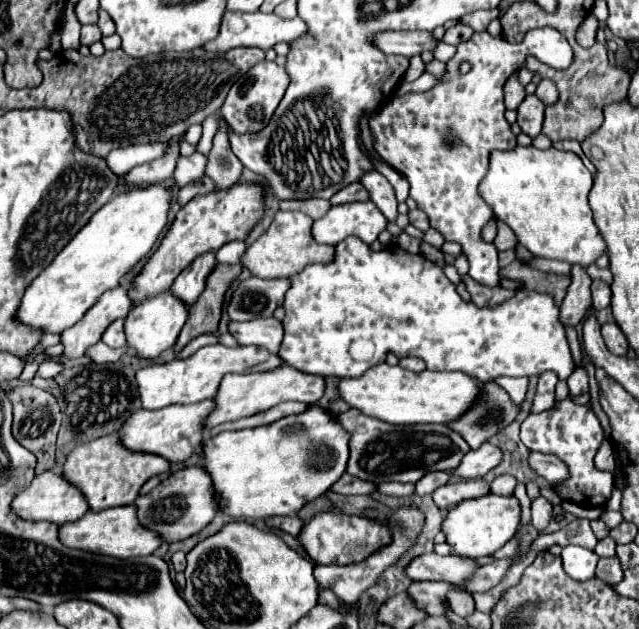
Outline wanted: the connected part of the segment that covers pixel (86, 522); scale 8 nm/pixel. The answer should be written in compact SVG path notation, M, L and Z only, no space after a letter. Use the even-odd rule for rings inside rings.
M127 504L127 506L119 506L119 508L107 508L107 510L101 510L101 512L91 512L89 510L79 520L63 524L61 530L59 530L59 538L61 538L63 544L67 544L71 548L81 548L81 550L87 550L87 552L113 556L113 558L119 558L119 560L135 558L135 556L149 556L163 544L161 534L145 528L139 522L135 504Z

